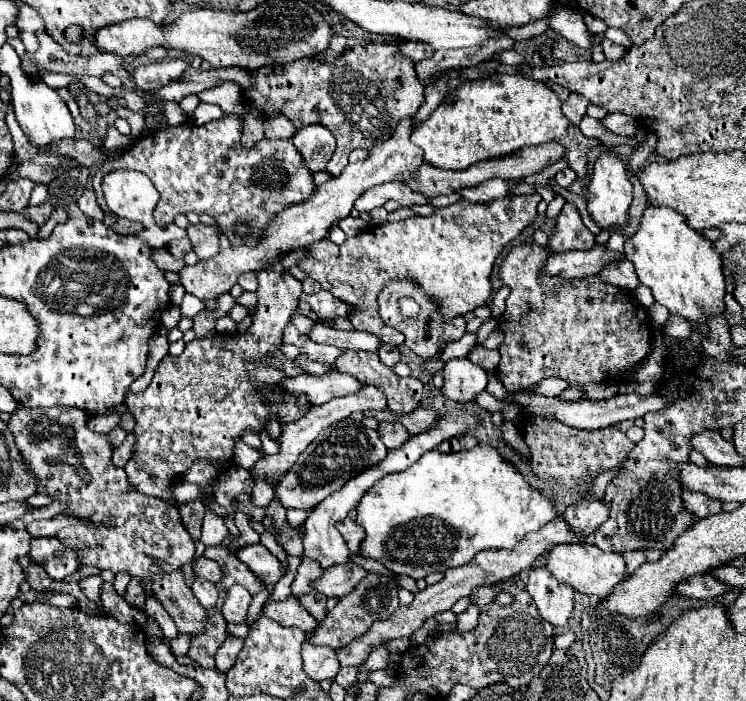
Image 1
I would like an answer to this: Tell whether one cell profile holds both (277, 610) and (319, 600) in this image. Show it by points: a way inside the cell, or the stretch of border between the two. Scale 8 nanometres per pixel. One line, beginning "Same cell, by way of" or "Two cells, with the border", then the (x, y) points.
Two cells, with the border (298, 598), (299, 603), (301, 603), (301, 605), (305, 607), (307, 611), (309, 611), (309, 613), (318, 621), (318, 624)

